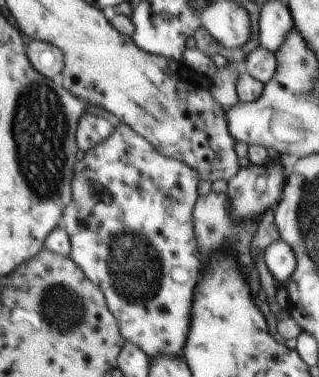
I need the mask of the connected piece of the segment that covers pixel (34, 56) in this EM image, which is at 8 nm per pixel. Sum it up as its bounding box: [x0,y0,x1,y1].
[27,41,63,79]

